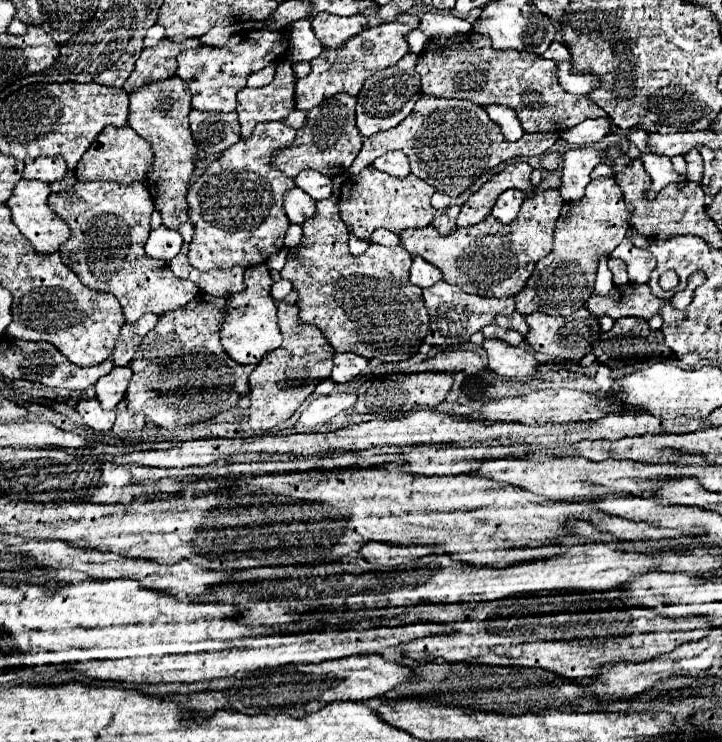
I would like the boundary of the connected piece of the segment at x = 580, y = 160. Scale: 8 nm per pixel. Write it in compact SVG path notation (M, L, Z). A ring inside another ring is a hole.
M584 146L564 152L564 170L562 170L564 194L560 196L566 202L584 196L584 188L590 182L590 172L603 158L607 157L612 162L618 156L622 156L622 148L618 146L610 146L607 150L609 151L600 151L596 146Z

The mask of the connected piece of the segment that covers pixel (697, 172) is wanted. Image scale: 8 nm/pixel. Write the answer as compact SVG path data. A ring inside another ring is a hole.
M692 150L686 154L687 172L689 181L700 182L703 177L703 158L698 150Z

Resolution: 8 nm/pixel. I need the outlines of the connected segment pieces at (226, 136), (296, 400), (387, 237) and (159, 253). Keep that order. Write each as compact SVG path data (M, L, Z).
M190 112L190 128L194 142L210 154L220 154L240 140L240 124L236 112Z
M278 302L278 324L284 336L280 348L264 356L250 374L250 428L270 430L286 422L300 404L314 392L320 380L330 378L334 350L316 326L300 322L298 306L294 302Z
M378 228L378 232L374 232L370 238L368 238L368 244L382 244L382 246L396 246L400 244L398 242L398 236L384 230L384 228Z
M164 224L150 232L150 238L146 242L146 254L158 260L170 262L182 248L182 236L176 230L164 228Z

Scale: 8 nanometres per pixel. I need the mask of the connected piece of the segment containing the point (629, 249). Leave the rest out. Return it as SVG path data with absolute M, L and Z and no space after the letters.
M624 240L610 256L626 262L630 282L634 284L646 284L650 272L656 268L656 258L652 256L652 252L648 252L648 248L638 250L630 240Z

